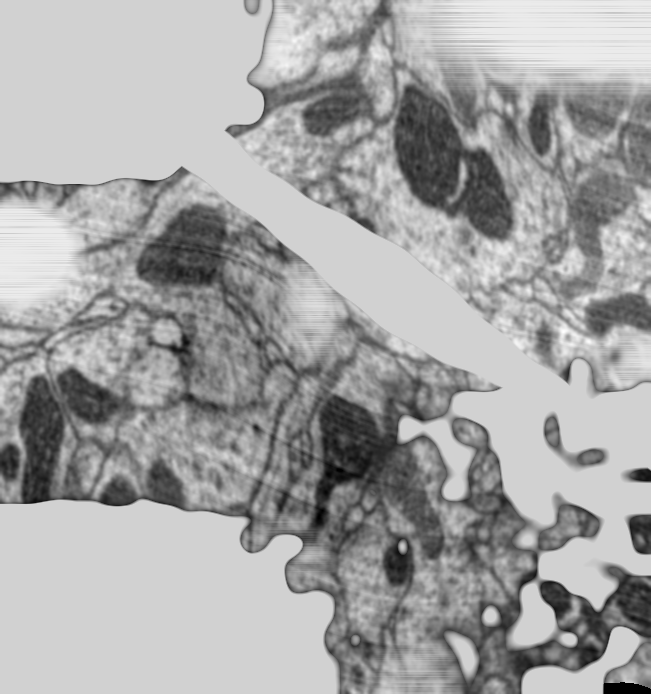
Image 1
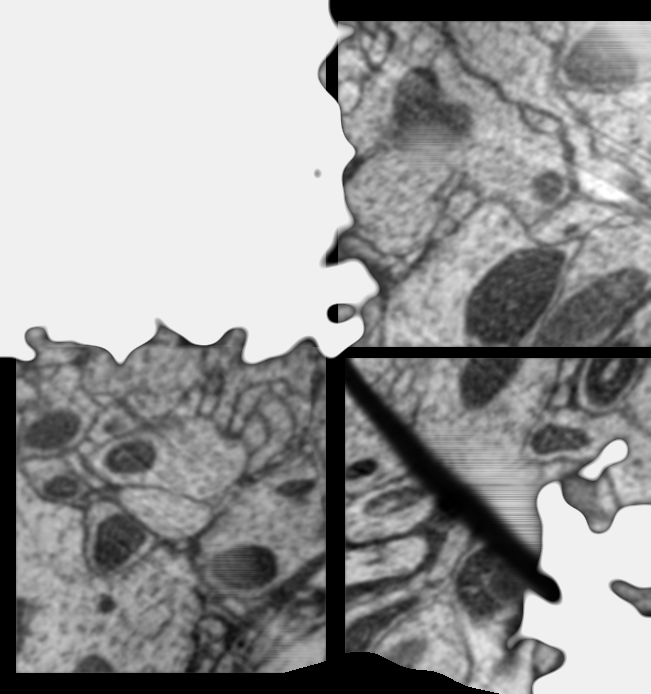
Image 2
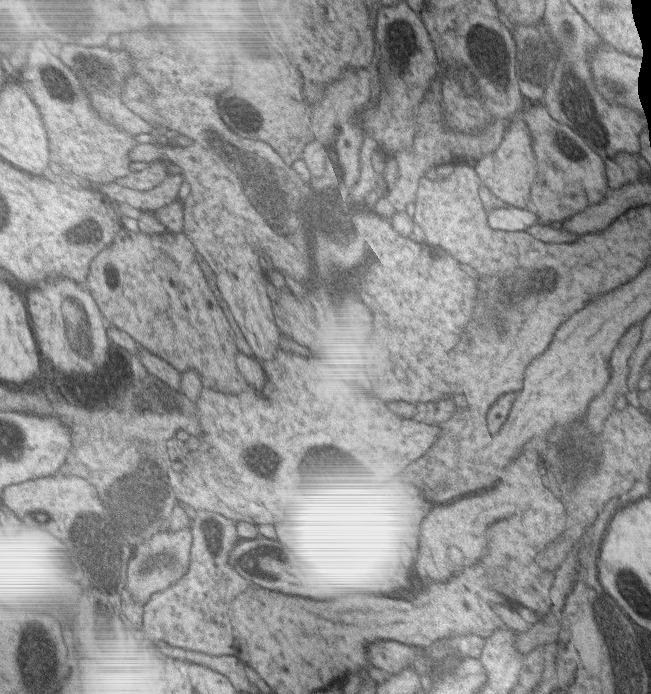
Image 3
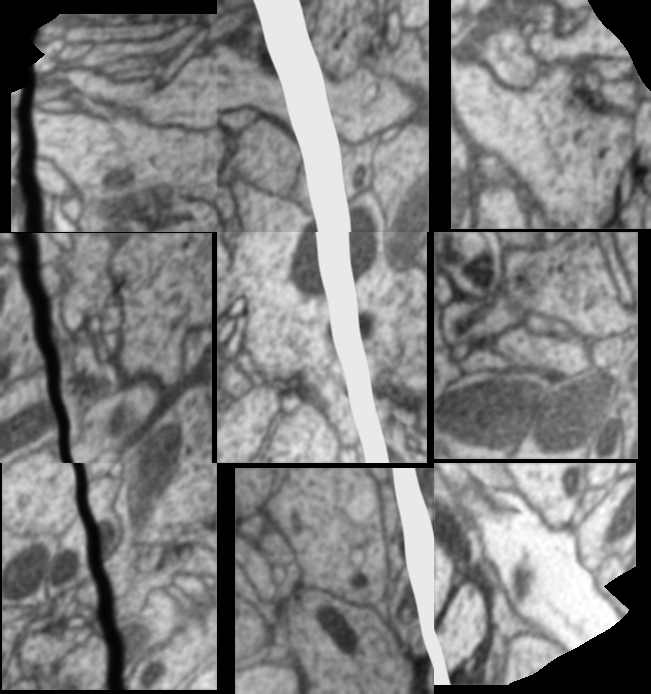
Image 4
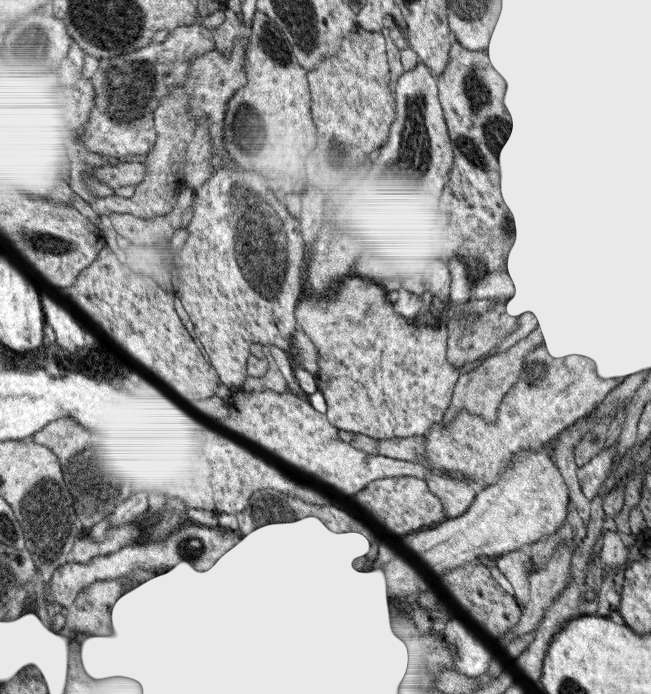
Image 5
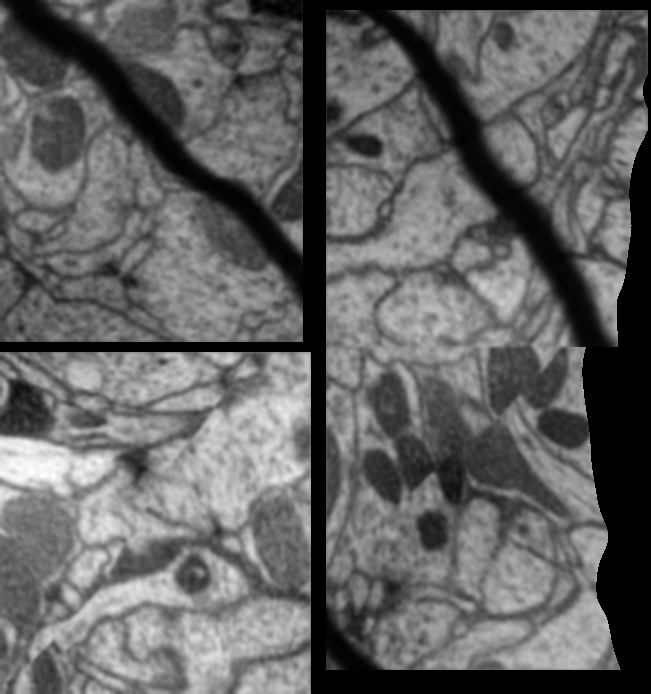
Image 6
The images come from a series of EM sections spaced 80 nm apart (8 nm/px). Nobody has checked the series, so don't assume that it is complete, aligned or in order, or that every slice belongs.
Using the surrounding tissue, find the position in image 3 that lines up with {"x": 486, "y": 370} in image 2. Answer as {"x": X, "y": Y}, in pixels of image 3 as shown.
{"x": 261, "y": 462}

